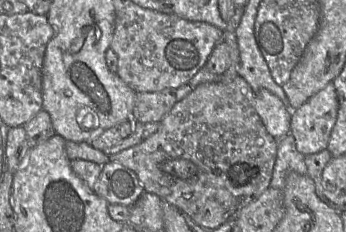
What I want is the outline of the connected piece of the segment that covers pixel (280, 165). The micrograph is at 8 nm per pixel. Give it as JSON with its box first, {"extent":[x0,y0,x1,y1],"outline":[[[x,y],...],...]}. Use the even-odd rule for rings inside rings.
{"extent":[271,133,307,189],"outline":[[[288,133],[278,141],[271,187],[283,189],[286,177],[290,172],[305,175],[307,166],[305,155],[297,150],[294,137]]]}

